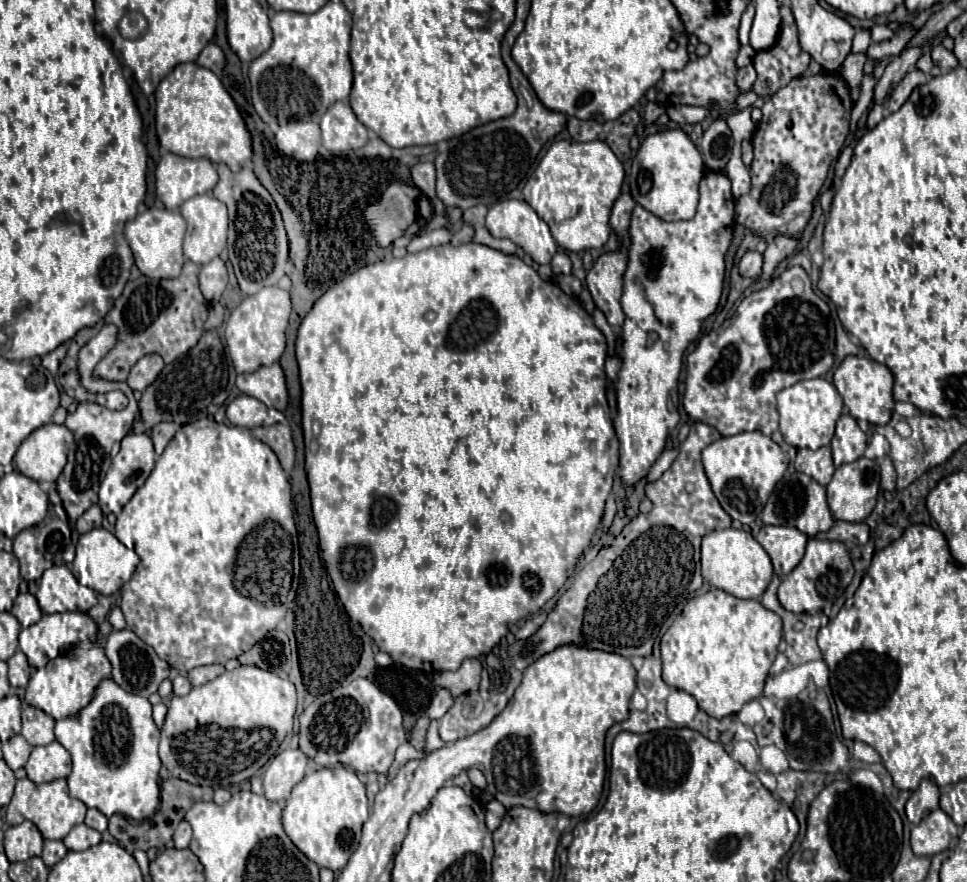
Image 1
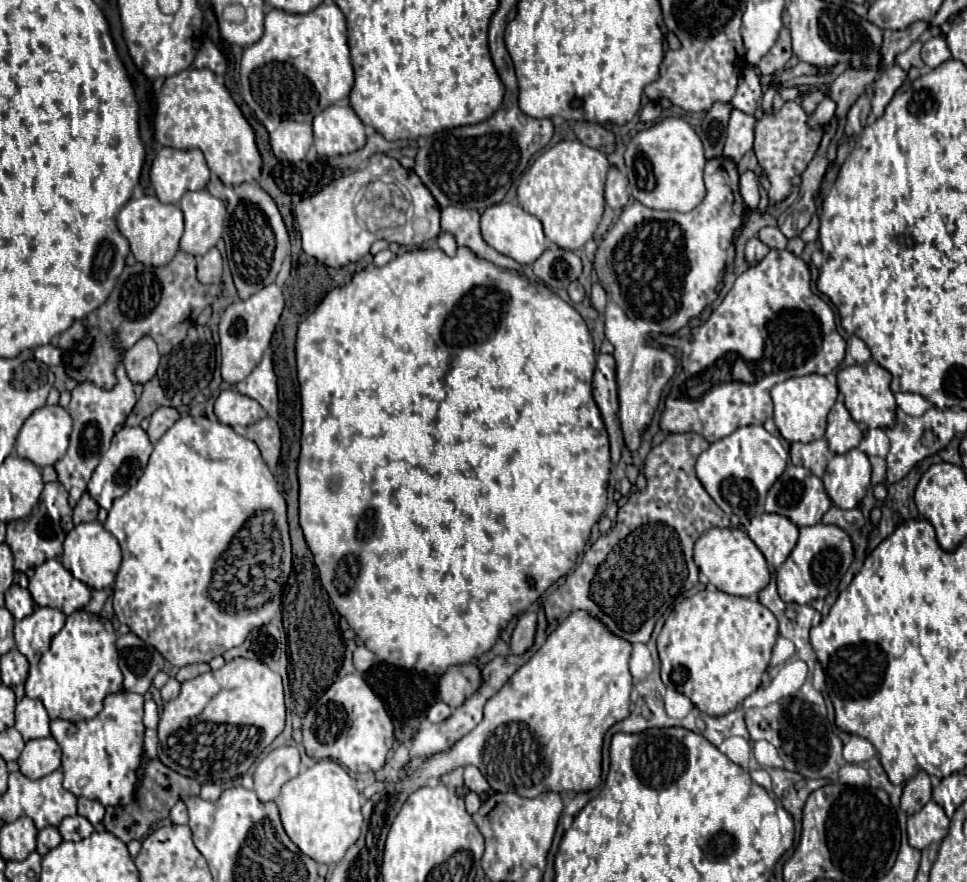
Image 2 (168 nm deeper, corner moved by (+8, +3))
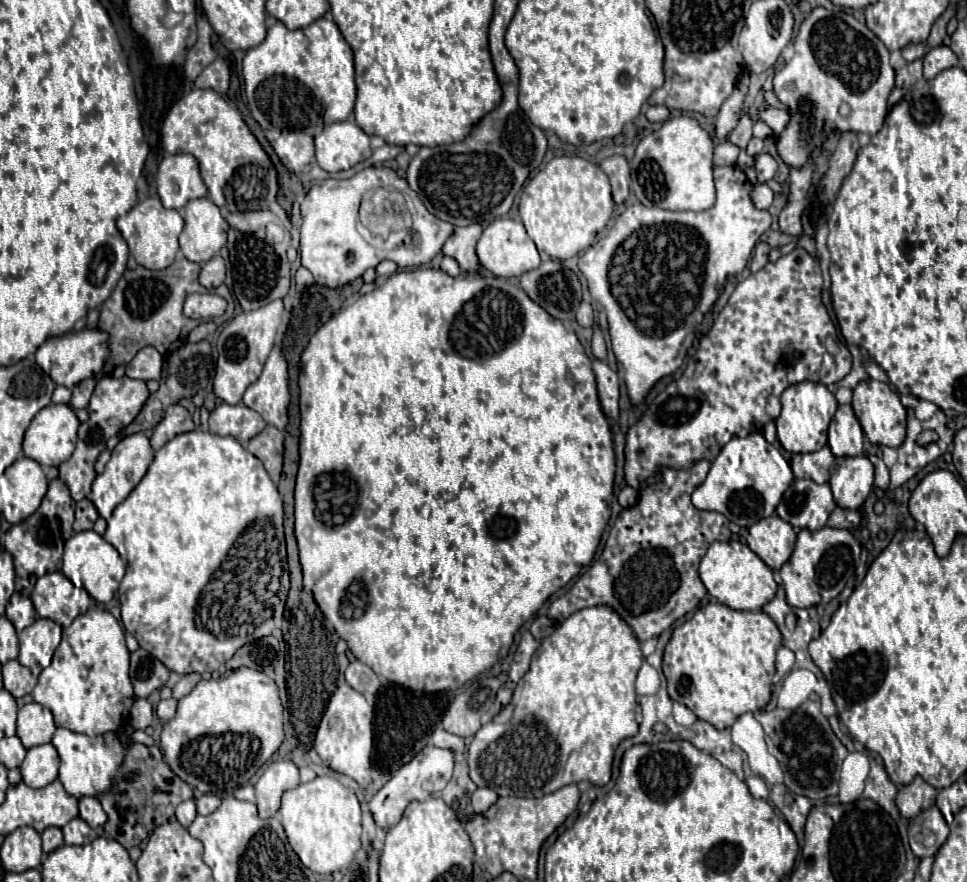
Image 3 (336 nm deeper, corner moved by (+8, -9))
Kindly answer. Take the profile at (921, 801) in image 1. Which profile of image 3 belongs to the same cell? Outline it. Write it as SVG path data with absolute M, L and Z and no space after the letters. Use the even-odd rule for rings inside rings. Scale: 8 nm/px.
M914 779L910 785L900 787L896 797L896 805L902 817L906 819L912 819L918 813L930 809L934 801L936 801L936 789L930 787L924 779Z

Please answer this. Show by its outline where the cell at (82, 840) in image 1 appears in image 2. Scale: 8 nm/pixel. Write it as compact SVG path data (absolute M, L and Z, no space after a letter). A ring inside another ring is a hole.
M80 815L66 817L58 825L58 829L60 829L60 835L62 835L64 841L82 841L82 839L86 839L94 831L92 823L88 819L84 819L84 817L80 817Z

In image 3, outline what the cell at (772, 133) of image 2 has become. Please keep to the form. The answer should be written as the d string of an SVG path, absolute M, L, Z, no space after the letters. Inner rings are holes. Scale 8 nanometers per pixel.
M760 153L756 157L756 173L758 173L758 181L770 181L774 179L778 171L778 165L776 165L776 157L770 155L770 153Z

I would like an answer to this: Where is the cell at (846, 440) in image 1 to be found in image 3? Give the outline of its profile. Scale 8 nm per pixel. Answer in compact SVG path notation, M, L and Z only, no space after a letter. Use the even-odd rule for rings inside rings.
M850 405L838 407L828 429L828 445L836 457L864 453L864 433Z

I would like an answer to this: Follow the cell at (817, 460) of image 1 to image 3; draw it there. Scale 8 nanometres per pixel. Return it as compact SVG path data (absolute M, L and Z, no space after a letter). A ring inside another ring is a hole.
M824 447L816 453L794 454L790 465L795 479L810 479L816 483L826 483L830 479L830 467L834 455L830 447Z

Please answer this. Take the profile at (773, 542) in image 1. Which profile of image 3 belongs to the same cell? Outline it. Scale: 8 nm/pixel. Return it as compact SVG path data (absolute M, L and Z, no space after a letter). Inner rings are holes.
M778 515L766 517L754 523L748 531L748 547L774 571L790 559L796 543L796 533L790 523L778 519Z

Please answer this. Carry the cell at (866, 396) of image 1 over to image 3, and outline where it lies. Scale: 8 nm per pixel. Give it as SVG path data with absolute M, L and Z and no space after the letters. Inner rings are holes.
M864 379L854 387L852 395L852 409L856 419L862 425L864 435L870 439L874 445L888 445L888 447L898 447L904 437L906 437L906 409L900 403L898 393L884 381L874 381L874 379Z

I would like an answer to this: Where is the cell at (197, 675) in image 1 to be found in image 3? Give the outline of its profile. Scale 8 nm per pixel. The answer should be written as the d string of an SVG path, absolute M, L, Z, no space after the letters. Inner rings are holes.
M200 673L184 675L184 677L176 683L176 687L174 687L174 699L182 699L184 695L188 695L188 693L196 687L196 683L198 683L200 679L202 679L202 677L200 677Z

